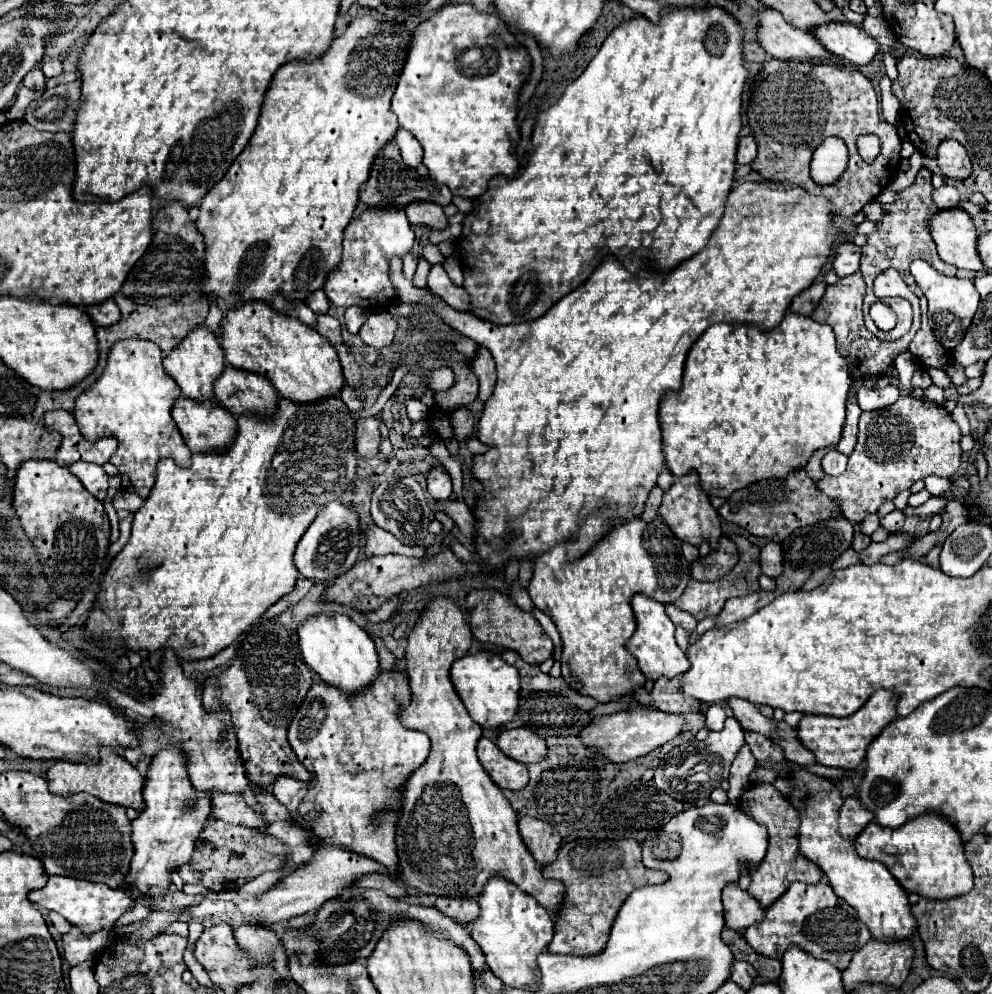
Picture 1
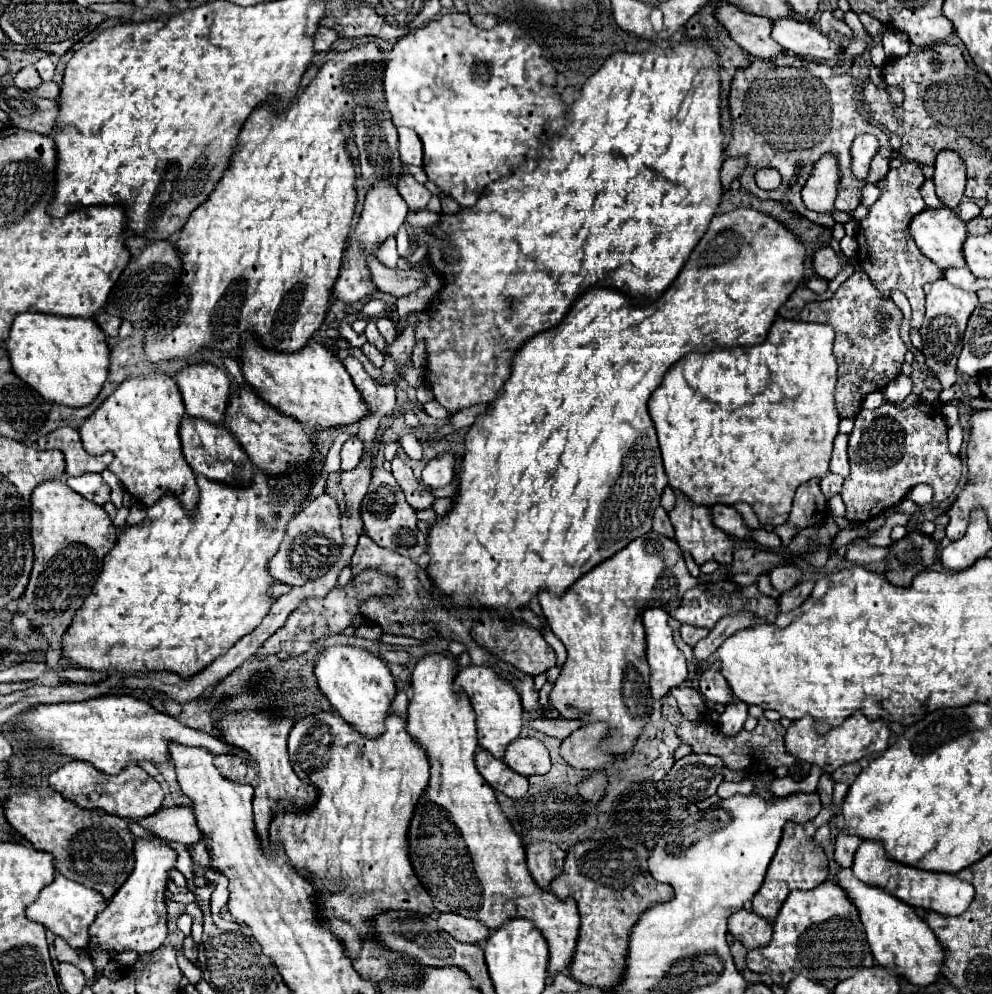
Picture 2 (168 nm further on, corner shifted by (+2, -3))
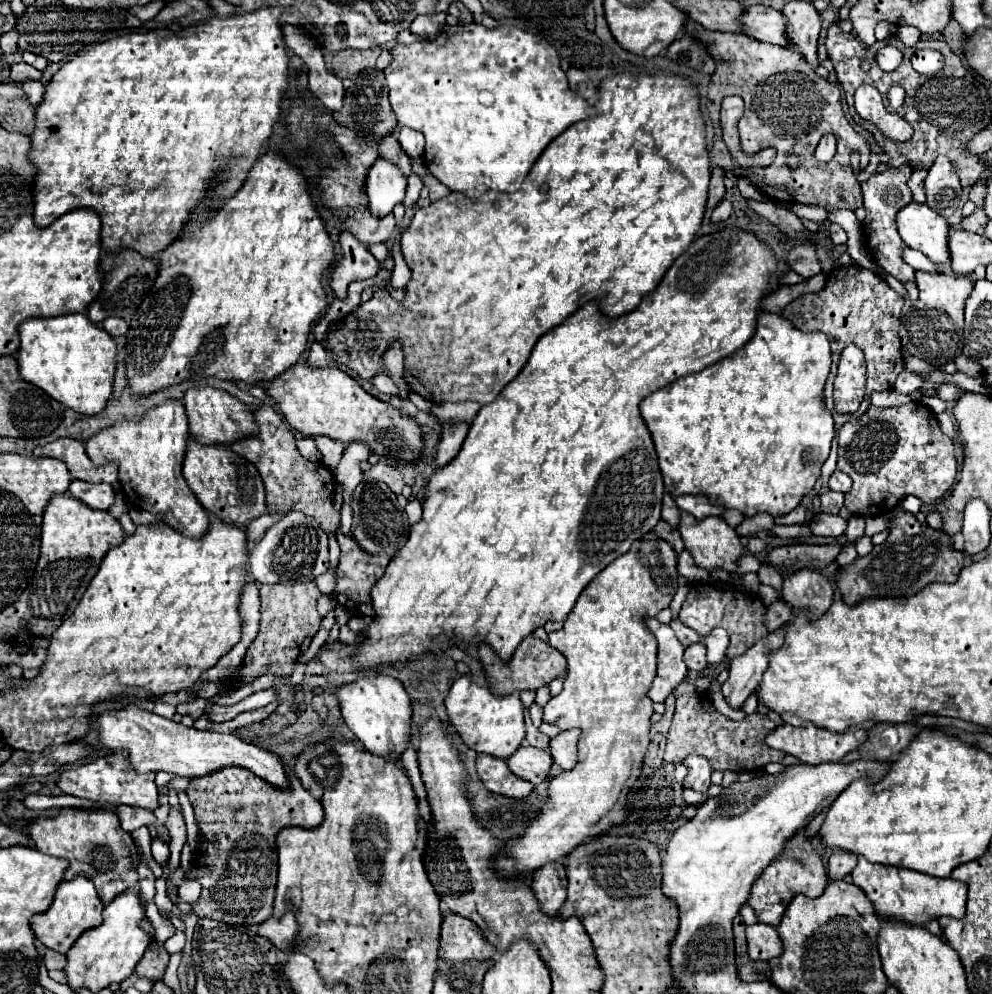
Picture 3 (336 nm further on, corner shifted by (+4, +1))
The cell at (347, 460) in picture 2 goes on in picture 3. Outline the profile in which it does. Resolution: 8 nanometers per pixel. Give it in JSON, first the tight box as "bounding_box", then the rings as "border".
{"bounding_box":[314,436,344,470],"border":[[[316,436],[314,438],[316,442],[316,448],[318,452],[322,454],[322,462],[330,468],[330,470],[336,470],[340,458],[342,458],[342,452],[344,452],[344,444],[328,438],[328,436]]]}

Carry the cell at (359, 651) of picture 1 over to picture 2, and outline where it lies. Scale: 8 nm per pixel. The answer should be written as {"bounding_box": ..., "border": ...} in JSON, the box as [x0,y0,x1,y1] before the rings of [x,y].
{"bounding_box":[314,646,396,738],"border":[[[326,646],[314,656],[314,676],[318,688],[330,700],[334,710],[364,736],[374,738],[384,732],[384,718],[390,712],[390,702],[396,694],[396,684],[386,664],[360,646]]]}

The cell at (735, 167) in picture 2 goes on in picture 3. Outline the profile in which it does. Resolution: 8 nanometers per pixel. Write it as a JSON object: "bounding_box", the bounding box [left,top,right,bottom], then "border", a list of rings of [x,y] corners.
{"bounding_box":[708,168,726,208],"border":[[[720,168],[712,170],[712,178],[710,178],[710,192],[708,192],[708,208],[714,208],[722,196],[724,196],[726,188],[724,188],[724,172]]]}

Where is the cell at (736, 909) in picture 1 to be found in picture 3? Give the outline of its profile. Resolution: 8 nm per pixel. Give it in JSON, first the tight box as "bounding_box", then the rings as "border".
{"bounding_box":[746,924,784,960],"border":[[[754,924],[746,928],[748,954],[752,960],[772,960],[784,952],[778,930],[768,924]]]}

